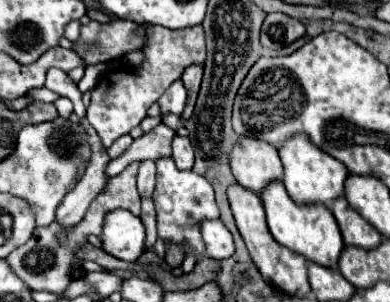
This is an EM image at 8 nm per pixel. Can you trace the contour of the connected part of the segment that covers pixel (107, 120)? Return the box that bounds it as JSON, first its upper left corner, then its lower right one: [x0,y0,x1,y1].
[88,26,206,148]

